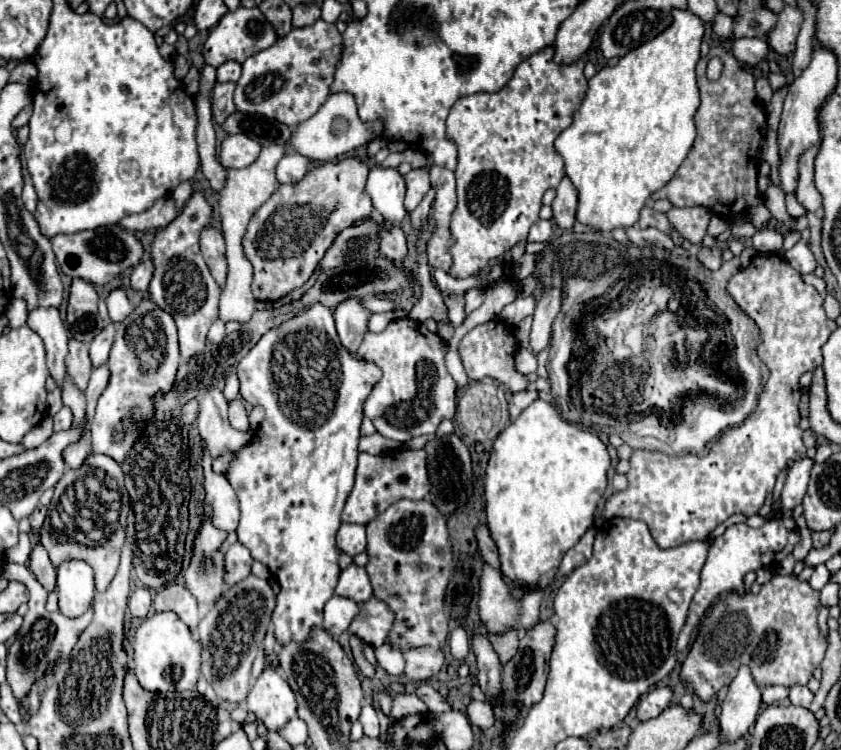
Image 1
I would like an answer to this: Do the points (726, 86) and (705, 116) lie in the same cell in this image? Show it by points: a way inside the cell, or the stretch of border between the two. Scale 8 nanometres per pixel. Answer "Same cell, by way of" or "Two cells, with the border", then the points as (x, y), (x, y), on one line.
Same cell, by way of (729, 92)

